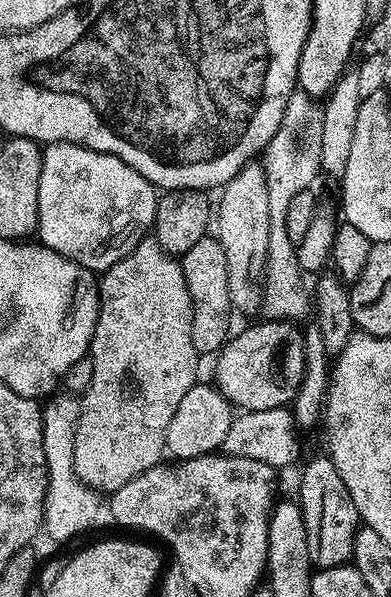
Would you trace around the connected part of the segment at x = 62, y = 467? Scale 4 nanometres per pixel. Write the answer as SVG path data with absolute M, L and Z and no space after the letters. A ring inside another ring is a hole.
M66 390L54 393L42 405L41 436L45 442L47 463L47 497L43 503L44 531L55 540L71 540L79 536L99 516L100 493L77 478L73 466L73 442L77 438L77 422L81 418L81 400Z

